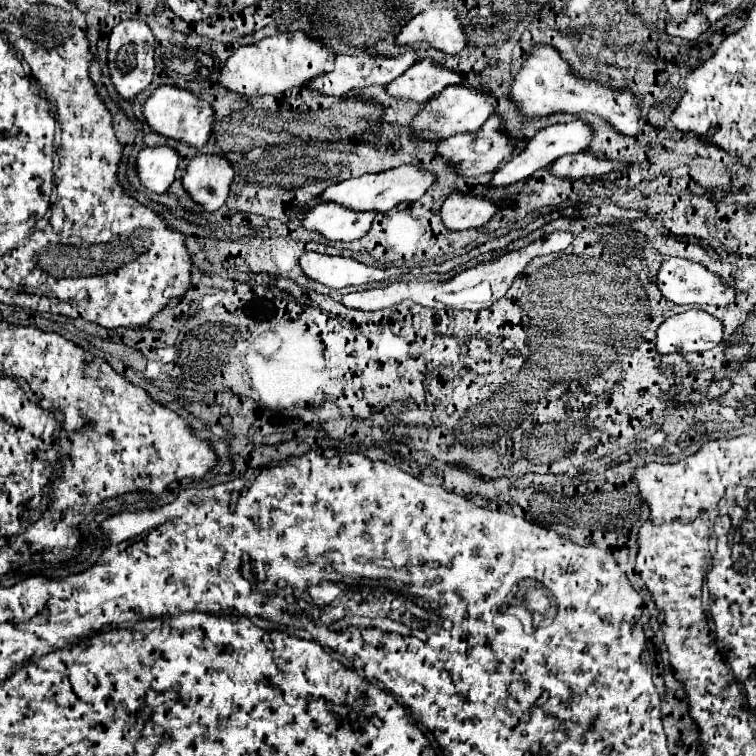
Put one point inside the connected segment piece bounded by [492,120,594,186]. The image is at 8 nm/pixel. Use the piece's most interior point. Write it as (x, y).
(550, 143)

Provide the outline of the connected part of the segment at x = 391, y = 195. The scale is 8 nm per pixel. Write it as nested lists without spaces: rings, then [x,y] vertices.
[[[404,164],[398,168],[390,168],[378,174],[364,174],[358,178],[350,178],[344,182],[338,182],[336,186],[330,186],[320,196],[320,202],[332,200],[340,202],[342,206],[350,210],[376,210],[376,212],[388,212],[400,202],[414,202],[426,194],[426,190],[436,182],[436,174],[432,170],[422,170],[414,164]]]

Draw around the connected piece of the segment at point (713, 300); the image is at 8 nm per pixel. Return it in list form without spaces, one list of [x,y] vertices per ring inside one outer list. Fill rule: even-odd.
[[[668,258],[664,260],[660,272],[658,272],[658,288],[662,296],[674,304],[692,304],[692,306],[728,306],[736,300],[734,286],[724,284],[724,278],[720,274],[710,272],[700,262],[684,260],[684,258]]]

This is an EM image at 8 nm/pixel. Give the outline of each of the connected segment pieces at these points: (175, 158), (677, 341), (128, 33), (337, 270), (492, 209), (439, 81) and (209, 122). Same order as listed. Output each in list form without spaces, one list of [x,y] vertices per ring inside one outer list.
[[[172,146],[142,148],[136,160],[140,182],[152,192],[166,192],[176,180],[180,154]]]
[[[698,308],[670,316],[656,332],[656,348],[662,354],[704,352],[722,340],[724,322]]]
[[[132,18],[132,20],[122,20],[118,26],[114,26],[108,42],[108,64],[110,64],[110,74],[112,74],[112,84],[116,86],[118,94],[124,100],[134,98],[138,92],[142,92],[154,76],[154,48],[156,40],[150,30],[150,26],[144,20]]]
[[[306,252],[300,258],[304,274],[330,288],[348,288],[388,280],[394,268],[366,266],[350,256],[328,256],[320,252]]]
[[[452,192],[444,206],[442,206],[442,220],[450,230],[468,230],[468,228],[478,228],[486,224],[498,210],[504,206],[512,206],[514,200],[506,198],[500,204],[492,202],[484,196],[474,196],[474,194],[464,194],[464,192]]]
[[[424,58],[418,60],[392,84],[388,84],[388,92],[398,100],[408,98],[416,102],[428,102],[428,98],[452,84],[458,84],[458,72],[442,64],[434,64],[432,58]]]
[[[158,86],[152,96],[146,100],[144,104],[144,118],[146,122],[160,134],[176,138],[176,140],[184,140],[190,146],[194,146],[196,150],[200,150],[210,134],[212,134],[212,126],[216,122],[214,110],[212,106],[198,94],[194,94],[188,88],[180,88],[180,86]]]

